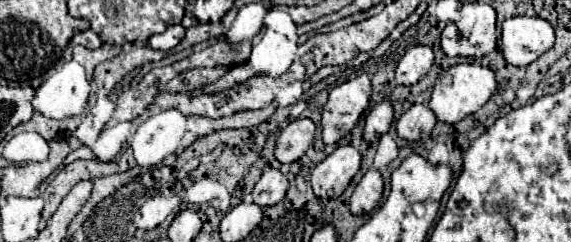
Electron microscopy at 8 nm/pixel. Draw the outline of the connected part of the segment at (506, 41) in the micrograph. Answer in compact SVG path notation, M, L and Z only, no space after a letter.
M511 17L503 23L501 51L511 65L529 65L555 45L555 29L541 17Z

